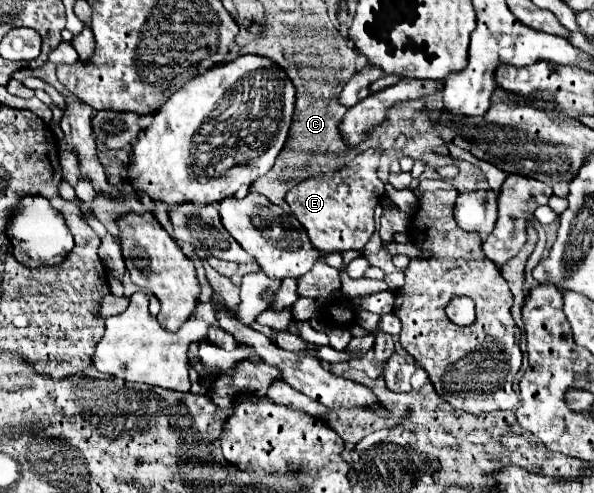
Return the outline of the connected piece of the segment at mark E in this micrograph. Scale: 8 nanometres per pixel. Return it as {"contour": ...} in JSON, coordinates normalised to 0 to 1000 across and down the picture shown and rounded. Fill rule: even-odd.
{"contour":[[[628,304],[604,312],[584,341],[544,353],[544,361],[524,361],[500,373],[483,394],[483,414],[493,438],[510,454],[520,475],[520,487],[530,507],[554,515],[554,511],[581,511],[581,507],[604,507],[621,491],[625,475],[631,471],[631,418],[641,410],[648,422],[662,422],[662,406],[648,389],[648,373],[635,361],[638,316]]]}

